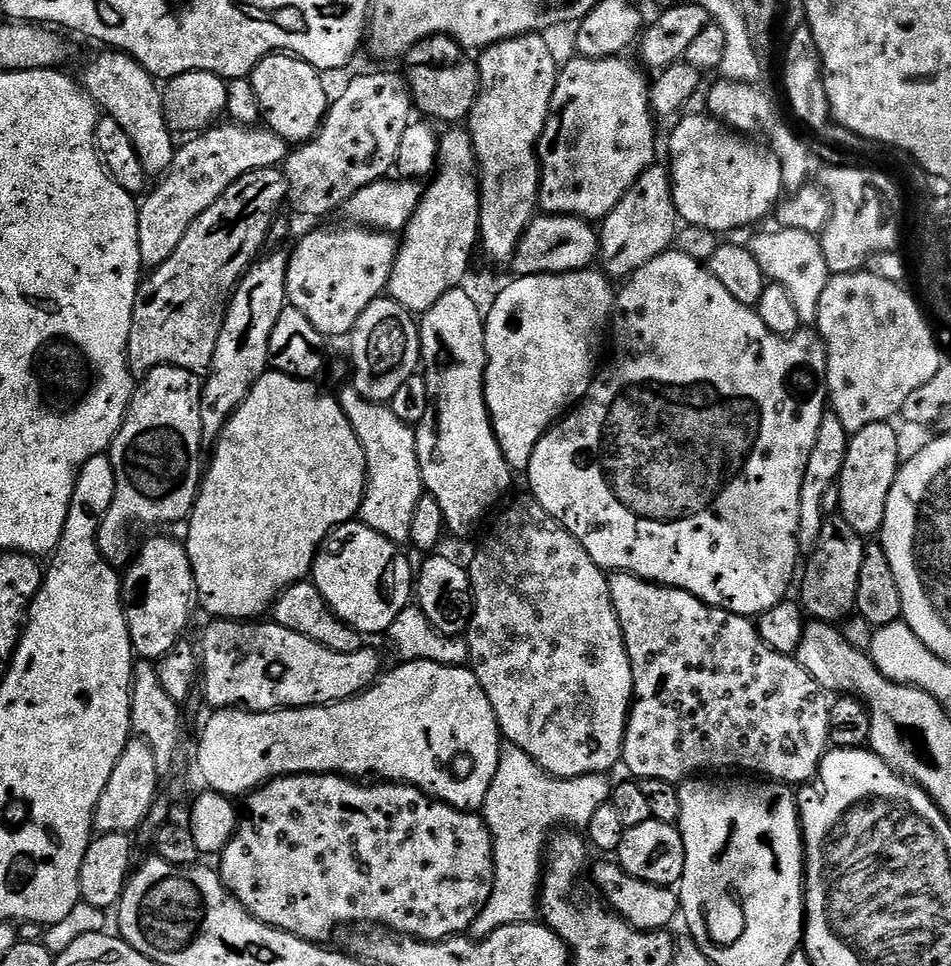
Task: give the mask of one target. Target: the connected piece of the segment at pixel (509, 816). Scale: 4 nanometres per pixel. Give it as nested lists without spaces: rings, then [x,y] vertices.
[[[505,743],[500,749],[498,758],[498,774],[494,774],[494,782],[490,782],[490,790],[486,794],[486,802],[482,809],[482,819],[492,835],[492,857],[494,858],[494,890],[482,906],[482,914],[474,918],[470,929],[477,940],[484,940],[494,930],[511,924],[527,924],[537,915],[540,899],[540,886],[546,867],[546,849],[550,837],[557,830],[567,826],[572,830],[587,829],[590,818],[598,811],[598,806],[609,803],[612,784],[607,775],[595,772],[578,778],[562,778],[544,772],[526,750]]]

